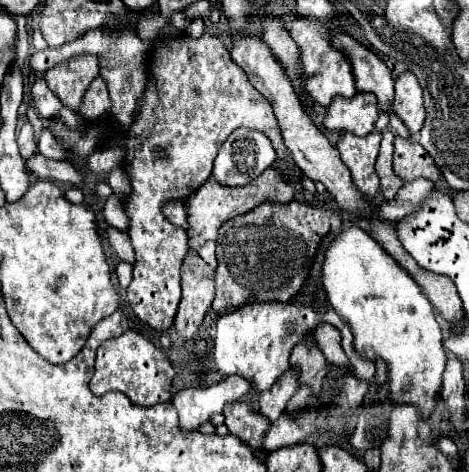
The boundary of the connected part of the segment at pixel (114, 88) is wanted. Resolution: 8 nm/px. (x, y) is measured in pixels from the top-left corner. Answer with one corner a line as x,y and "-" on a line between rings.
95,28
89,30
87,34
79,36
77,40
63,44
55,50
45,48
45,50
37,50
31,54
29,58
29,68
35,72
43,72
49,70
51,66
73,58
75,54
95,54
99,60
99,76
107,82
107,90
109,90
109,98
111,98
111,114
113,114
113,122
117,122
119,128
127,128
133,122
133,112
137,108
137,100
139,94
143,92
143,82
145,82
145,50
143,50
143,42
139,40
139,36
129,30
129,28

